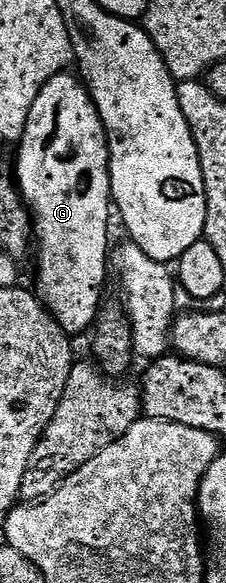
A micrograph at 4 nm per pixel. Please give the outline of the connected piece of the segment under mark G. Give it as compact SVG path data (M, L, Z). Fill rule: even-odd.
M60 73L52 77L50 81L41 89L41 93L37 93L37 101L33 101L33 105L31 106L31 112L29 113L29 121L25 125L25 129L23 130L23 138L19 140L17 144L17 150L19 150L19 167L17 163L17 186L21 192L21 198L30 214L33 216L33 235L37 240L37 251L39 247L39 287L37 286L37 294L40 299L43 301L44 307L50 311L51 316L56 319L61 325L61 329L66 331L68 336L76 337L75 335L79 335L82 331L90 332L92 328L96 326L97 320L101 314L101 304L104 302L103 299L103 286L107 283L107 263L109 267L109 251L107 255L107 226L111 223L111 215L113 219L113 200L111 198L111 154L109 153L109 149L107 148L107 130L105 129L105 125L101 121L101 117L97 113L97 105L91 99L91 93L87 90L86 83L83 82L82 78L78 74L72 73L72 75L67 75L71 73Z

